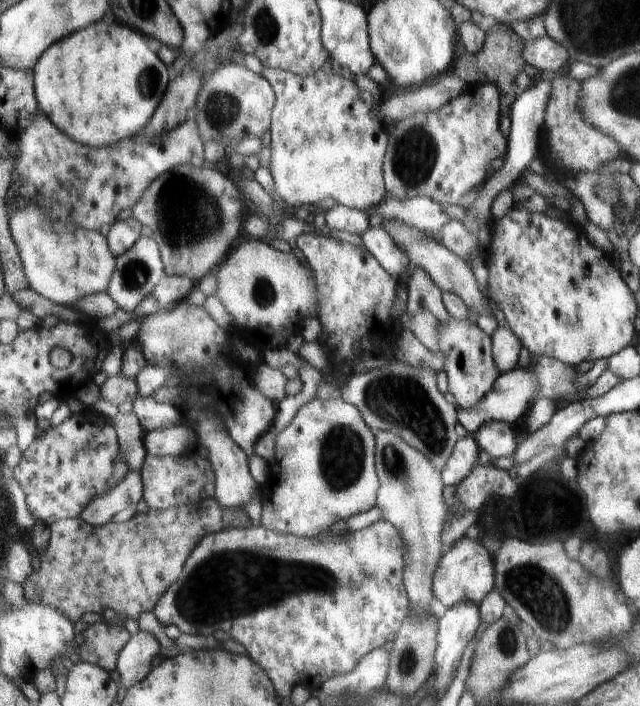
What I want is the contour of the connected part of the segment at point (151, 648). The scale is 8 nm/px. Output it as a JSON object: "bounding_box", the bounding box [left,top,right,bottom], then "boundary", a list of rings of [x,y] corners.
{"bounding_box":[118,630,160,688],"boundary":[[[140,630],[131,635],[131,640],[119,653],[118,658],[118,672],[121,682],[126,688],[139,685],[147,677],[146,674],[151,672],[152,658],[158,656],[158,650],[160,650],[160,646],[150,633]]]}

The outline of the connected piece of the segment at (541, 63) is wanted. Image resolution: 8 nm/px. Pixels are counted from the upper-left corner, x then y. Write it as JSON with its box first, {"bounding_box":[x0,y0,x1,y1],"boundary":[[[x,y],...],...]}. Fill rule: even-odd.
{"bounding_box":[523,35,570,75],"boundary":[[[548,35],[529,42],[523,48],[523,58],[527,59],[528,64],[538,68],[541,75],[553,75],[565,64],[570,64],[567,49]]]}

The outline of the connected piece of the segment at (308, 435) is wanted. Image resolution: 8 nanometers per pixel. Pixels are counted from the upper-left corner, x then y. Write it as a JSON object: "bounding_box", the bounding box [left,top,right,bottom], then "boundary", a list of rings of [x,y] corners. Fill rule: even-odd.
{"bounding_box":[259,397,381,538],"boundary":[[[316,397],[303,404],[290,421],[290,424],[275,436],[275,458],[269,465],[269,475],[264,486],[259,488],[262,505],[260,522],[264,528],[278,530],[282,534],[294,534],[294,536],[304,536],[304,538],[306,536],[318,536],[322,532],[328,532],[334,522],[347,520],[350,516],[354,516],[354,514],[366,512],[377,506],[380,488],[381,482],[378,470],[374,470],[374,434],[372,434],[372,430],[370,430],[370,426],[365,421],[363,414],[351,403],[343,401],[342,398],[340,400],[328,399],[323,401]]]}

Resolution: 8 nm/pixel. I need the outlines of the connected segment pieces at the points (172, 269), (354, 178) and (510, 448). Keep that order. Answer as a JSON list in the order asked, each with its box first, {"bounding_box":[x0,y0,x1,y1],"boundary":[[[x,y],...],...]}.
[{"bounding_box":[128,166,240,280],"boundary":[[[176,166],[176,170],[168,170],[155,180],[128,214],[153,230],[168,276],[200,280],[222,262],[222,254],[230,250],[240,234],[240,190],[224,173],[194,166]]]},{"bounding_box":[261,66,389,211],"boundary":[[[263,66],[261,74],[271,83],[277,96],[277,104],[273,110],[272,117],[271,145],[269,146],[271,148],[269,169],[275,184],[276,198],[284,200],[290,207],[297,206],[300,209],[307,204],[318,204],[318,202],[322,202],[324,198],[332,198],[332,200],[336,200],[338,205],[361,211],[366,211],[379,205],[382,202],[382,198],[386,196],[384,182],[382,182],[382,162],[385,162],[384,154],[387,154],[389,136],[386,136],[386,132],[382,130],[380,120],[372,114],[372,104],[367,103],[358,95],[360,89],[356,87],[353,77],[335,75],[334,73],[327,74],[322,70],[310,76],[301,77],[300,75],[269,66]]]},{"bounding_box":[473,421,519,458],"boundary":[[[490,421],[473,434],[480,448],[495,458],[512,456],[517,449],[519,438],[514,427],[502,421]]]}]

